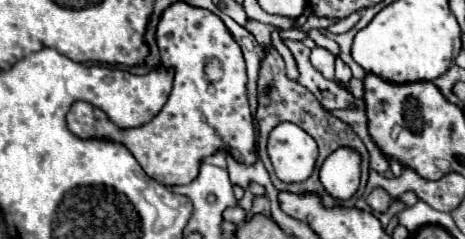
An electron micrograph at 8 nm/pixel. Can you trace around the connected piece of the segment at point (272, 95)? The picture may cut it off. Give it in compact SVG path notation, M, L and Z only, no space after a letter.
M272 41L266 43L266 51L264 51L264 57L262 57L262 65L260 65L260 77L258 77L258 109L256 109L256 123L258 123L258 155L262 159L262 163L266 165L266 169L270 167L270 159L268 159L268 153L266 153L266 139L268 139L268 133L272 127L276 127L280 121L292 121L296 125L300 125L302 129L306 129L318 143L318 149L320 149L320 157L318 157L318 163L316 163L316 169L322 165L322 161L332 153L336 151L338 147L344 147L344 145L352 145L356 151L362 153L362 183L356 191L356 195L352 195L348 201L342 201L344 207L352 207L356 203L356 199L364 193L366 189L366 181L368 181L368 163L370 163L370 155L366 151L366 145L362 143L362 139L356 135L356 131L344 123L342 119L334 117L328 109L324 109L320 105L320 101L308 91L304 89L298 81L292 81L286 77L286 65L284 65L284 59L282 55L276 51L276 47L272 45Z

